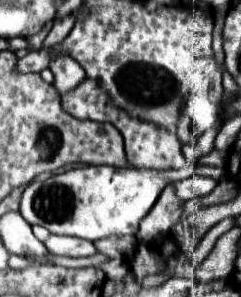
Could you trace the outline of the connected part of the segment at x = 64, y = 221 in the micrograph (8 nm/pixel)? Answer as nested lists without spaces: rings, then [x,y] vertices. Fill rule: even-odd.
[[[195,164],[179,170],[169,170],[169,172],[115,168],[115,166],[83,166],[83,168],[75,168],[75,170],[51,176],[47,180],[35,180],[31,186],[27,186],[21,196],[21,216],[29,224],[45,226],[51,234],[77,236],[77,238],[85,238],[91,242],[109,238],[109,236],[135,236],[139,230],[139,222],[149,214],[149,210],[157,202],[165,182],[171,182],[171,178],[183,180],[195,173]]]

